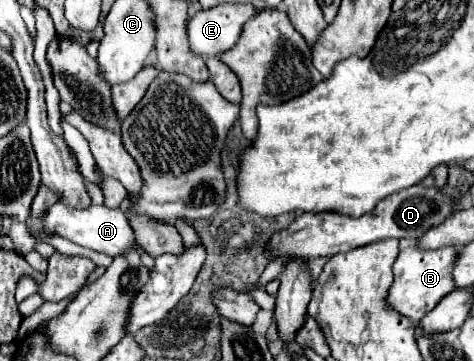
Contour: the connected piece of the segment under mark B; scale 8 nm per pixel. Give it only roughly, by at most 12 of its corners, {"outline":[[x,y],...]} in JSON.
{"outline":[[406,246],[388,302],[420,322],[456,284],[458,248]]}

